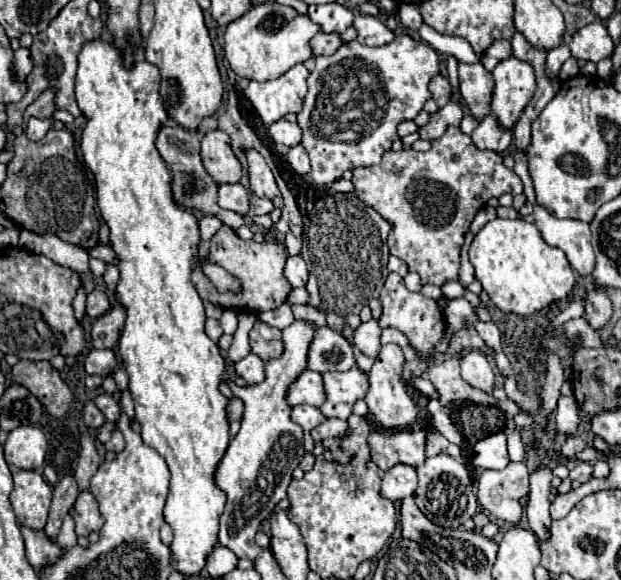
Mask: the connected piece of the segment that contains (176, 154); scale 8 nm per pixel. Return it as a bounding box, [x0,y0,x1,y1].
[157,121,243,229]

